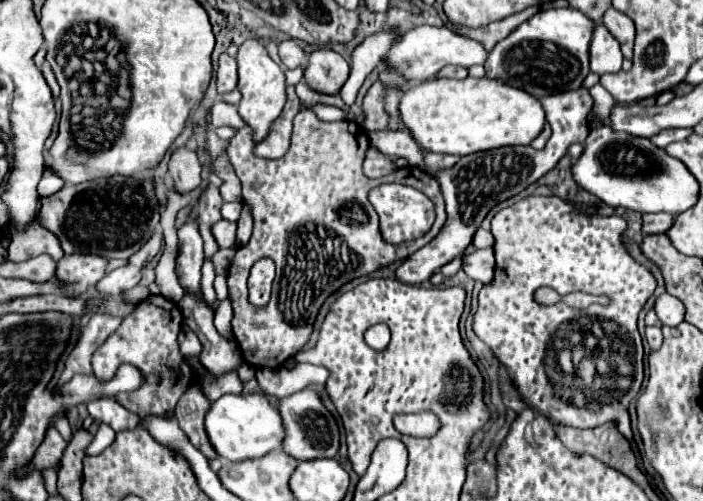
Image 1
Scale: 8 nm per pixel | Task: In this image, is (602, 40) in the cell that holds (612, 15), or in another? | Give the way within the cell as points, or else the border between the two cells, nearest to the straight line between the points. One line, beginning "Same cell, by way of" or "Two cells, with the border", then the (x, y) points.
Two cells, with the border (601, 23), (605, 24), (605, 27), (616, 37), (616, 40), (618, 40), (618, 42), (620, 43), (621, 51), (624, 55), (624, 58)

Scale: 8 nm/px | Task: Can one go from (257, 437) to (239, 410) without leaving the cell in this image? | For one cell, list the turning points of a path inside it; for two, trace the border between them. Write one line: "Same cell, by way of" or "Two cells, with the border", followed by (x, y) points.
Same cell, by way of (245, 424)

